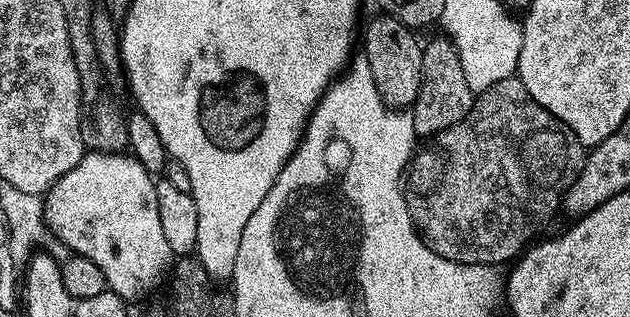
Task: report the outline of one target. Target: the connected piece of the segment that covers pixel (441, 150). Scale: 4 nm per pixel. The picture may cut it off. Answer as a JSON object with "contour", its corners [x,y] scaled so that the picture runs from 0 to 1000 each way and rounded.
{"contour":[[[819,237],[787,259],[770,290],[762,293],[752,312],[748,347],[733,379],[722,385],[722,397],[703,410],[695,429],[686,432],[676,454],[681,457],[671,473],[668,467],[649,508],[648,533],[640,558],[640,615],[646,637],[646,662],[652,675],[656,716],[668,741],[670,763],[684,789],[690,789],[690,801],[711,820],[721,820],[725,833],[802,839],[819,823],[841,760],[848,754],[844,744],[857,719],[868,716],[876,700],[878,678],[887,669],[897,628],[897,603],[908,587],[913,562],[922,552],[932,489],[930,457],[922,454],[906,407],[894,385],[887,385],[887,372],[881,372],[873,353],[862,347],[862,334],[856,334],[856,322],[849,322],[849,309],[843,309],[843,297],[837,297],[837,271],[830,271],[830,259]]]}

